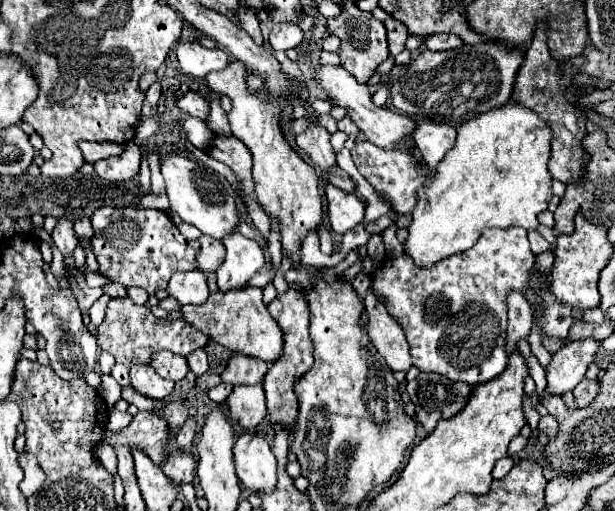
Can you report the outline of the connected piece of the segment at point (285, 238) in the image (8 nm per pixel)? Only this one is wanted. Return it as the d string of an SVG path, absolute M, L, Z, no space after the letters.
M241 61L227 65L221 71L211 71L207 75L209 89L231 97L233 109L229 113L231 131L237 139L241 139L253 155L253 181L255 181L255 195L263 211L269 219L279 221L281 233L281 247L283 255L291 259L293 269L307 271L309 267L301 265L301 245L305 237L315 231L319 233L319 225L323 221L323 203L317 187L317 175L311 165L307 165L297 151L285 141L281 127L279 127L279 109L277 105L269 105L269 99L263 99L257 93L251 93L245 83L247 69Z

